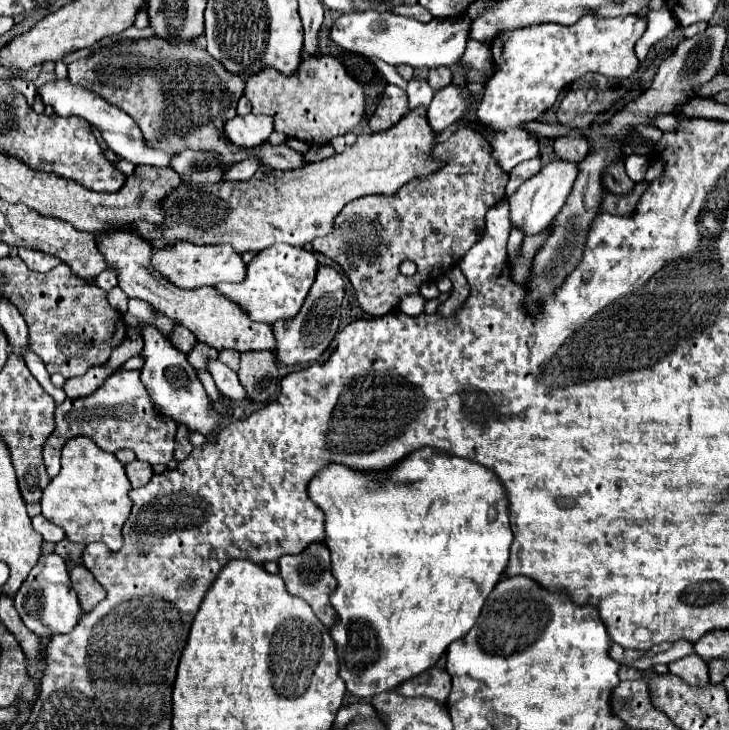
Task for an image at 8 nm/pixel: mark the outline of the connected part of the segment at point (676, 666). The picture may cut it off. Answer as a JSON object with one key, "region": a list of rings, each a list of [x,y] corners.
{"region":[[[687,655],[683,659],[677,659],[673,663],[667,665],[669,671],[677,677],[681,677],[683,681],[691,683],[691,685],[707,685],[709,683],[709,671],[707,671],[707,663],[697,655]]]}

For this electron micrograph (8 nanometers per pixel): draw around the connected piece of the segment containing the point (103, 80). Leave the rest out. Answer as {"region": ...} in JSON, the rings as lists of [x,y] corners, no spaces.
{"region":[[[161,37],[111,43],[69,63],[69,81],[99,93],[105,101],[123,109],[133,117],[147,145],[169,155],[177,155],[185,149],[213,151],[227,167],[251,157],[271,169],[297,169],[305,163],[303,155],[287,145],[259,145],[253,149],[231,145],[223,127],[229,117],[237,115],[235,109],[243,95],[245,81],[229,73],[197,43],[175,45]]]}

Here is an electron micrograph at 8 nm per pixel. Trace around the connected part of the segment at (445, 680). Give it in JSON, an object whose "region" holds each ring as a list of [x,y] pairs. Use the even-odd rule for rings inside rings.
{"region":[[[445,655],[425,673],[417,675],[411,681],[399,685],[399,693],[405,697],[429,697],[439,703],[445,703],[451,691],[451,677],[445,669]]]}

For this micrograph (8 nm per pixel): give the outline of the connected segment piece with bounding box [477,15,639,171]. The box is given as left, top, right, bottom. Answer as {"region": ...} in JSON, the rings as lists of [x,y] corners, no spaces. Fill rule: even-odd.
{"region":[[[587,15],[571,27],[559,23],[541,23],[501,33],[501,37],[493,41],[493,61],[497,63],[495,75],[487,83],[487,91],[477,115],[479,125],[499,129],[499,133],[487,137],[487,141],[493,147],[493,157],[505,171],[511,171],[521,161],[539,155],[537,139],[523,131],[521,123],[533,121],[553,107],[559,93],[569,83],[585,73],[601,73],[605,77],[623,79],[637,71],[639,59],[635,57],[635,51],[629,51],[625,27],[629,35],[629,23],[625,25],[625,17],[599,19],[595,15]]]}

